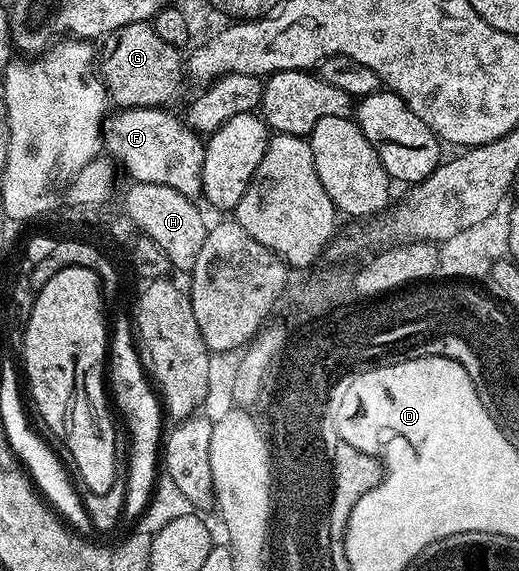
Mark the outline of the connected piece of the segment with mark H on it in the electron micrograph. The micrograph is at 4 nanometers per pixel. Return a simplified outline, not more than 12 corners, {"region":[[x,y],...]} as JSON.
{"region":[[137,181],[123,212],[166,251],[191,271],[209,222],[197,202]]}

